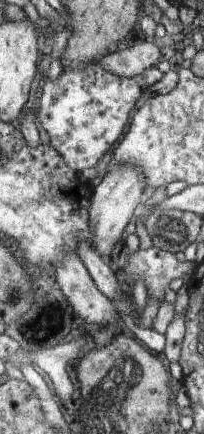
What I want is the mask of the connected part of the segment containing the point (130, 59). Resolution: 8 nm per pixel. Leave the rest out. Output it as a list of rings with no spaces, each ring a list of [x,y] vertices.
[[[142,40],[132,47],[106,55],[99,63],[104,69],[116,75],[132,78],[158,65],[164,57],[164,52],[157,42],[150,43]]]

